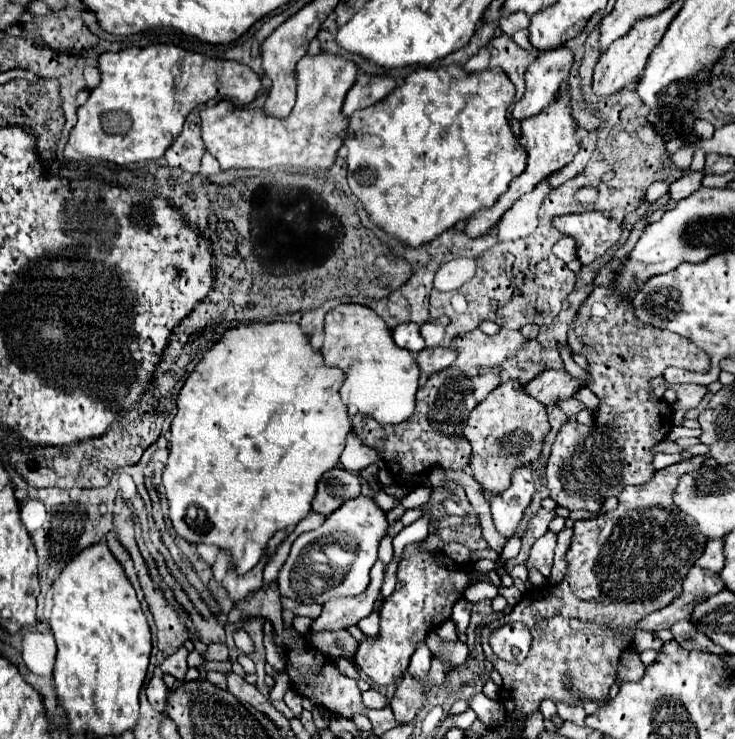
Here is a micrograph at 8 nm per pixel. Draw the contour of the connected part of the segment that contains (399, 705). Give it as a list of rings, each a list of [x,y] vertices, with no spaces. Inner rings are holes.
[[[405,675],[403,681],[397,685],[397,691],[389,703],[399,723],[411,723],[425,701],[425,687],[417,683],[413,677]]]

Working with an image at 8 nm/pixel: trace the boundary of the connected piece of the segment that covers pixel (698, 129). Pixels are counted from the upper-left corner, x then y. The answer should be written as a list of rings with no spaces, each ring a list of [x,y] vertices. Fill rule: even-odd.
[[[696,119],[696,120],[702,120],[702,121],[695,121],[694,127],[693,127],[693,133],[697,135],[698,137],[703,137],[703,139],[710,139],[714,132],[715,128],[714,126],[704,119]]]

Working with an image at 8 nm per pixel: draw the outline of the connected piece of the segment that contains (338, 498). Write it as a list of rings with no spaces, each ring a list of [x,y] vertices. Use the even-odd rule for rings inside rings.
[[[345,469],[327,471],[317,485],[317,495],[313,499],[313,511],[331,515],[345,501],[355,499],[361,491],[361,483],[357,473]]]

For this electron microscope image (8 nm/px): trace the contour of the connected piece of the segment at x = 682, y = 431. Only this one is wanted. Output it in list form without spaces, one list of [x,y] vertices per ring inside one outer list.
[[[673,427],[671,433],[665,437],[665,441],[677,441],[683,437],[697,437],[699,438],[702,431],[700,428],[697,429],[685,429],[685,427]]]

